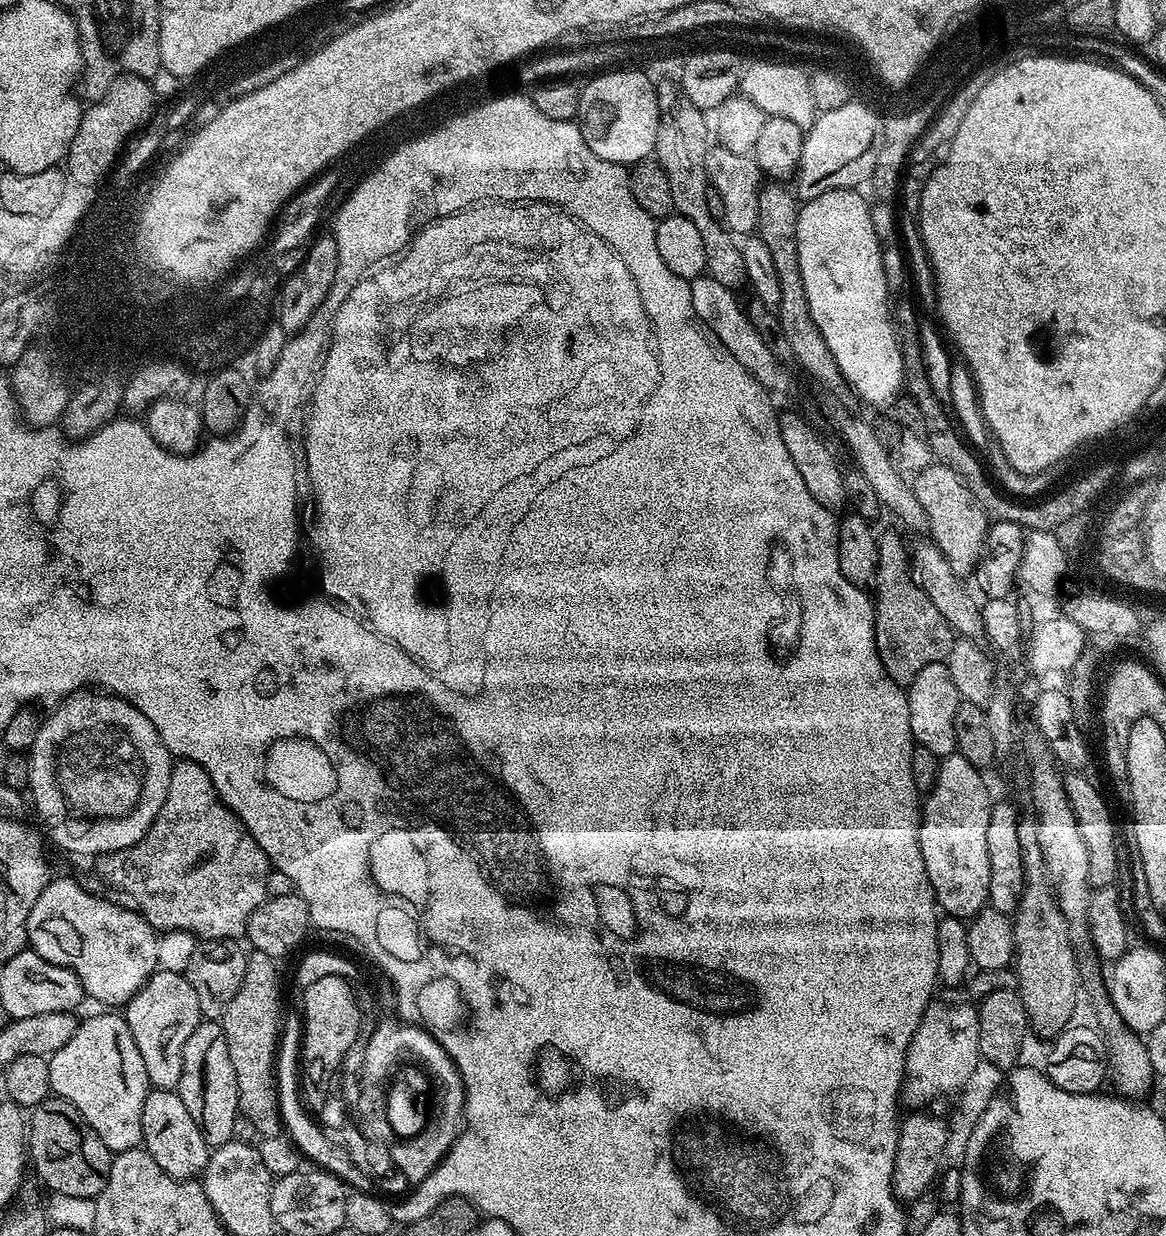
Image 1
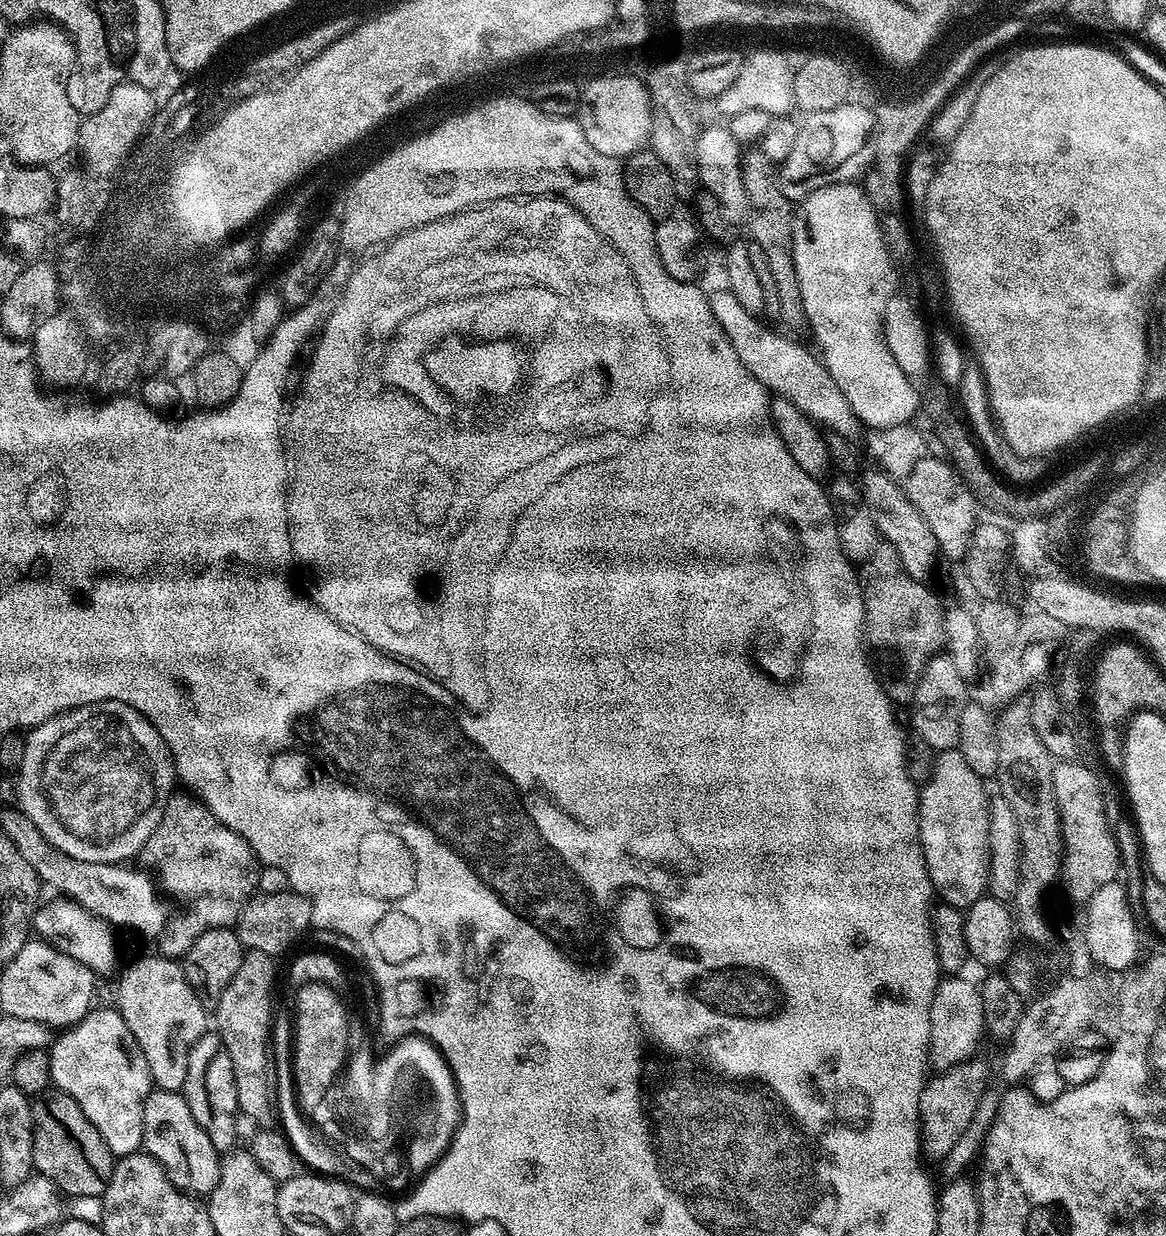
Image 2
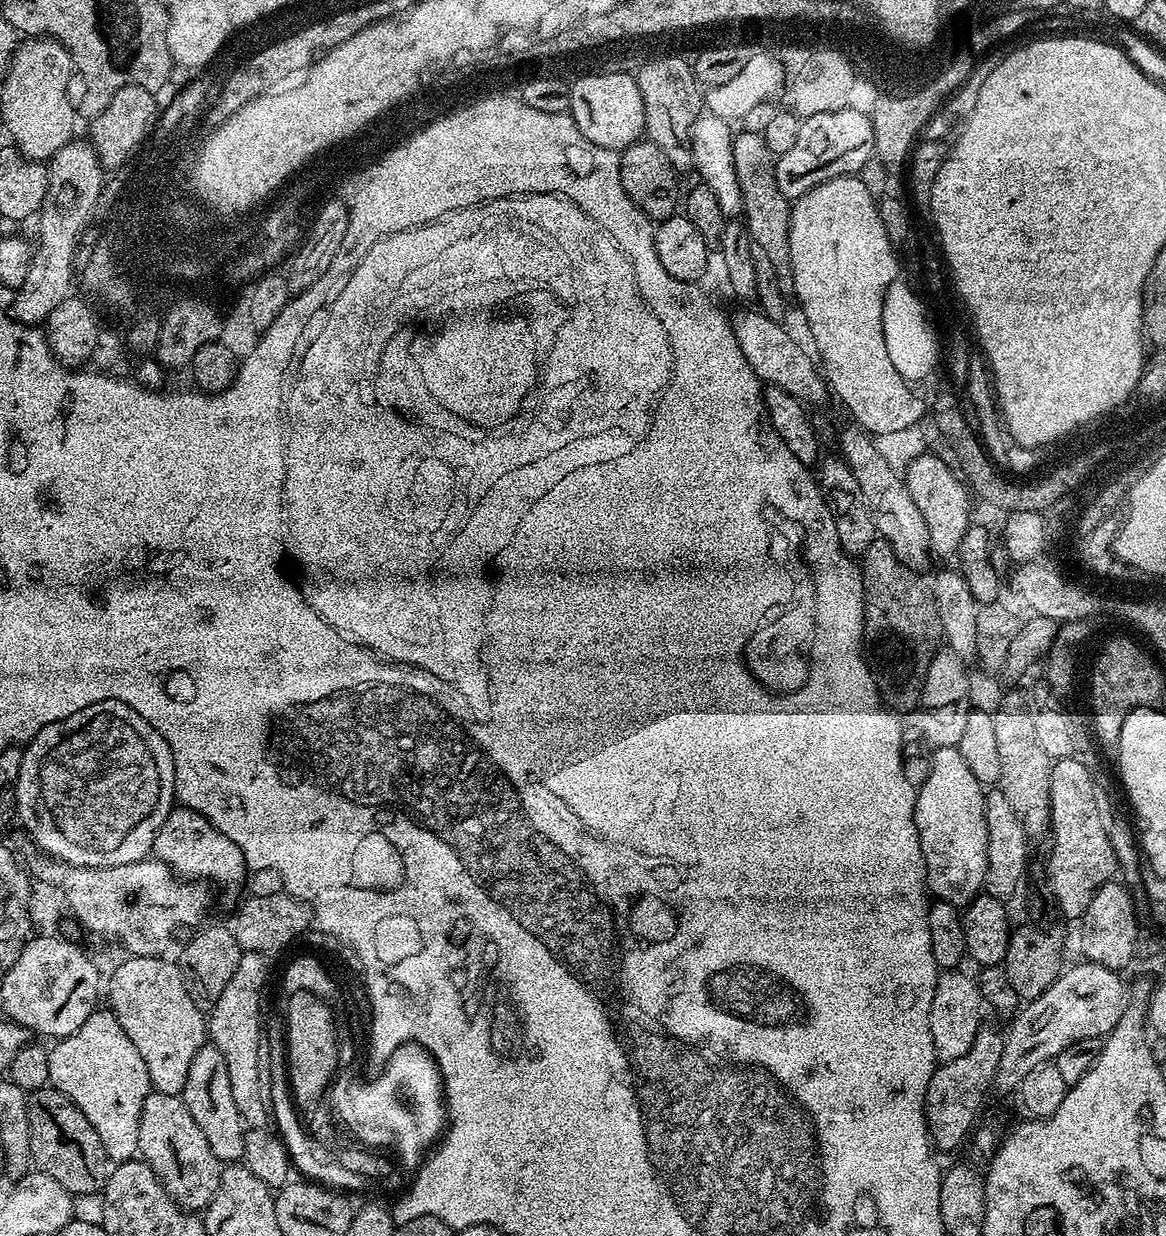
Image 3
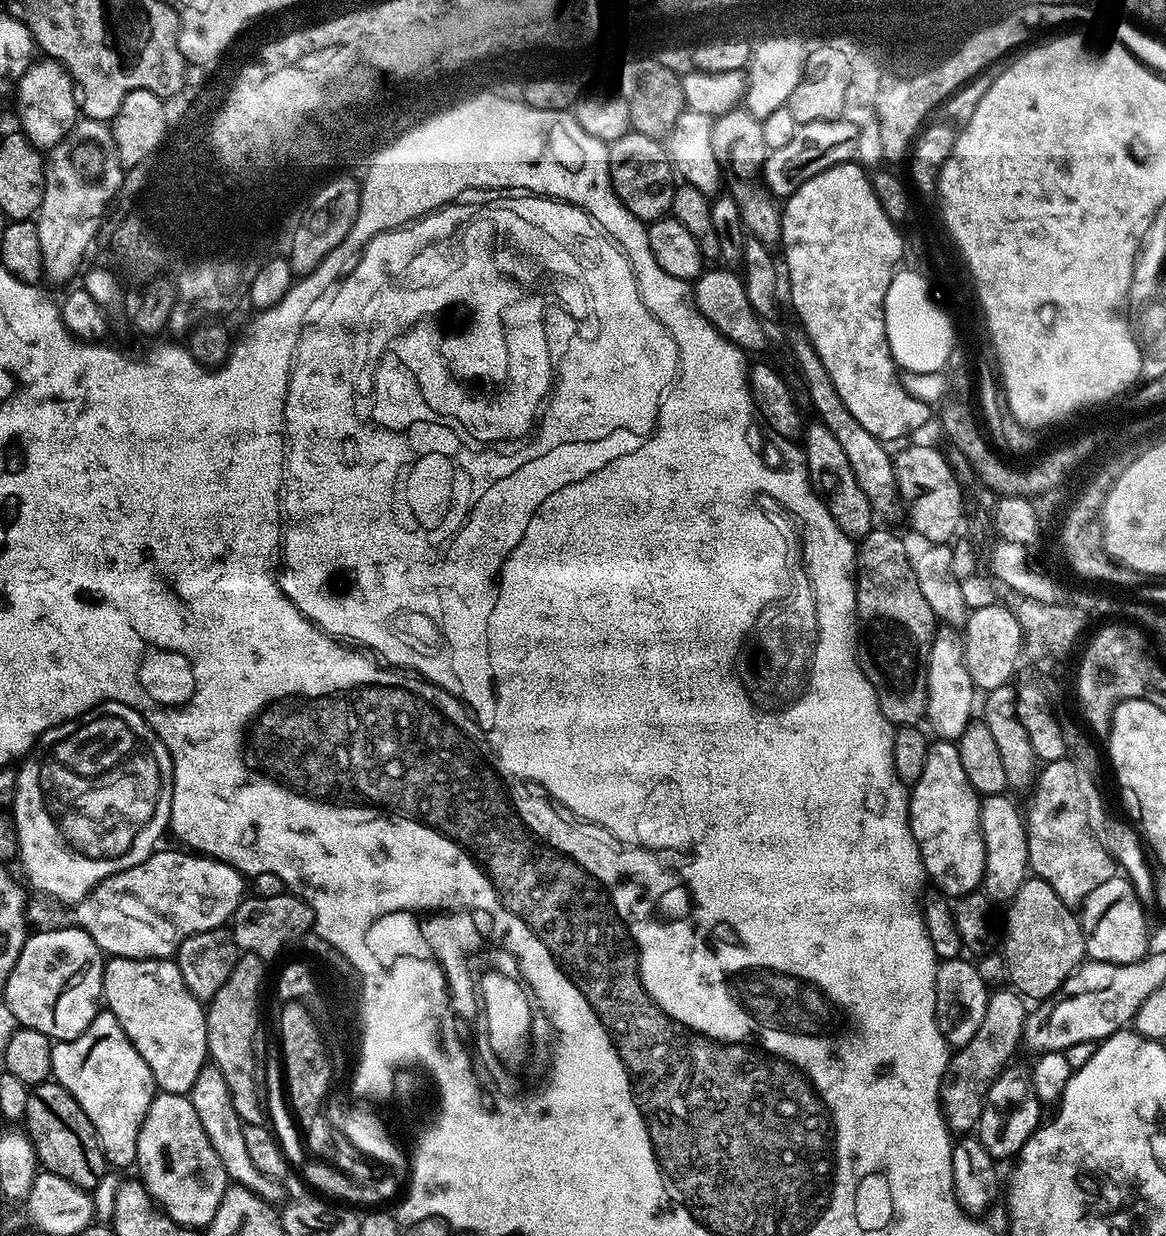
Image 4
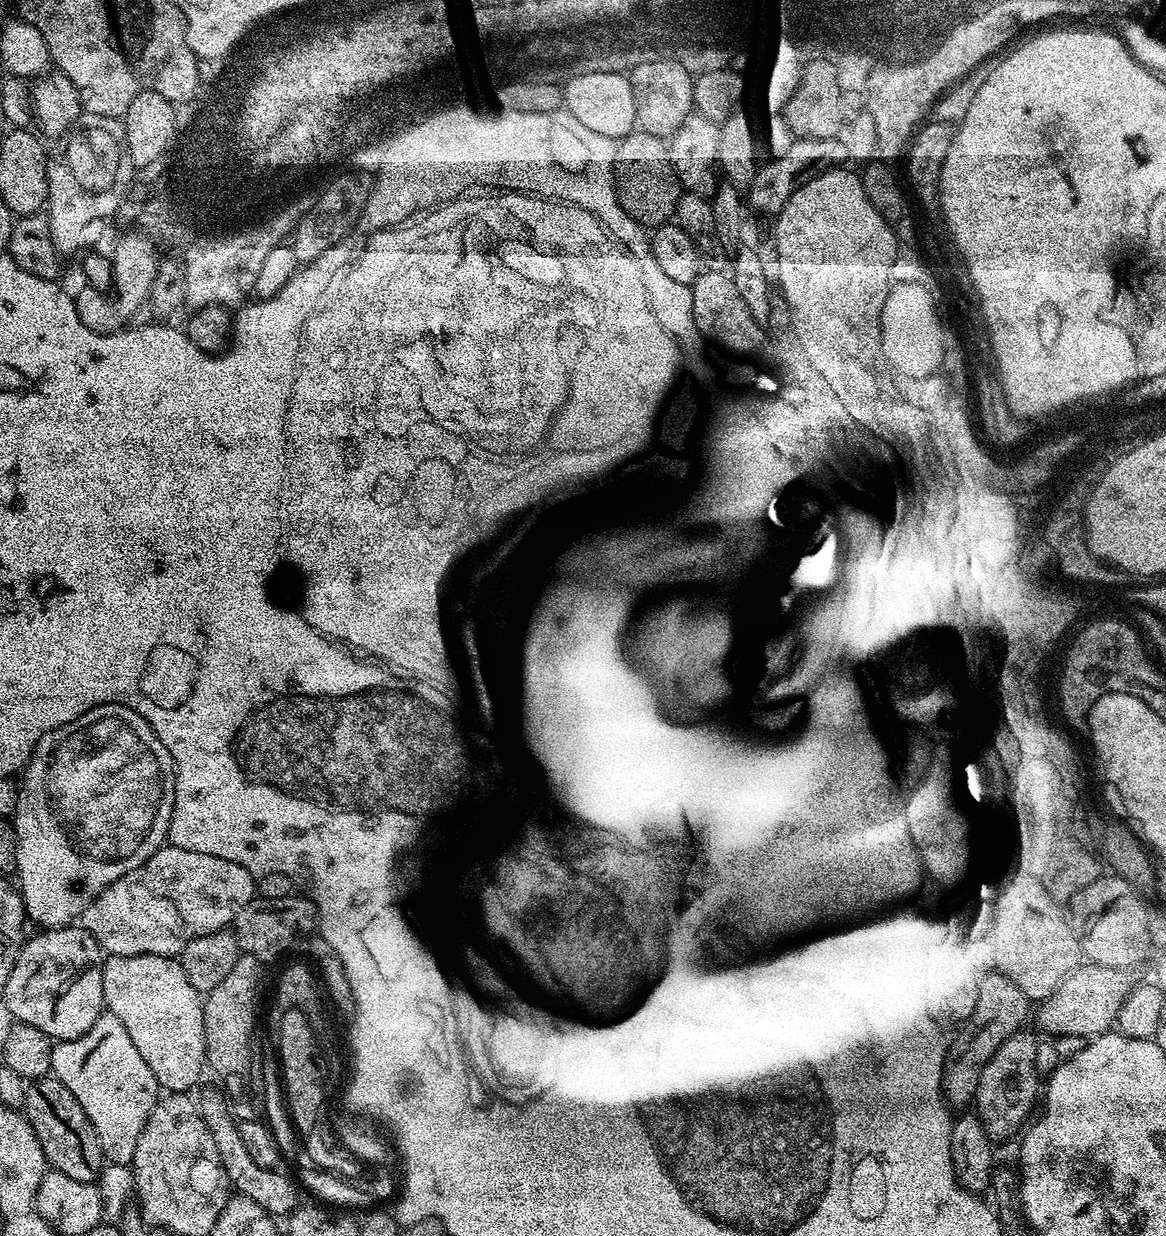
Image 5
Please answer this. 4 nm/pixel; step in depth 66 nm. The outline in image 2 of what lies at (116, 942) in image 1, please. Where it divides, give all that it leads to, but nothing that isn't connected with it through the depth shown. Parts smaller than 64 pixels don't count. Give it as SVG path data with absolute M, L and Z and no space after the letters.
M56 898L49 904L41 903L34 913L34 932L39 939L49 943L52 947L57 948L59 952L65 952L70 958L82 962L94 974L100 972L112 972L116 968L116 940L112 937L114 932L113 925L88 912L80 904L67 898Z

